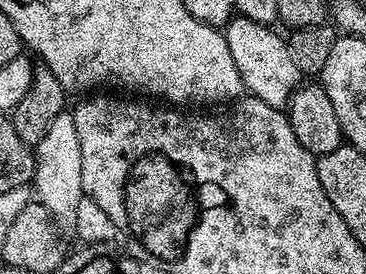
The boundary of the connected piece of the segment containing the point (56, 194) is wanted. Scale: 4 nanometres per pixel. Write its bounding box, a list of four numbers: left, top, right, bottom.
[33,111,85,230]

